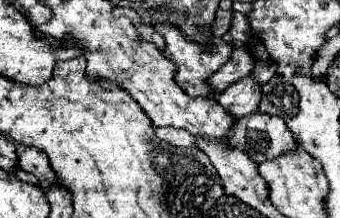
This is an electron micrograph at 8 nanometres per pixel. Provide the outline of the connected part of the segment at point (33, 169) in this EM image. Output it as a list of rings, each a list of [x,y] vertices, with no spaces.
[[[19,143],[17,155],[19,155],[21,169],[27,173],[33,173],[39,179],[39,185],[43,187],[43,191],[47,191],[47,187],[51,187],[51,183],[57,181],[57,175],[49,165],[49,157],[41,149]]]

